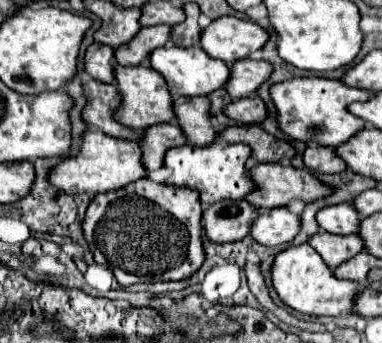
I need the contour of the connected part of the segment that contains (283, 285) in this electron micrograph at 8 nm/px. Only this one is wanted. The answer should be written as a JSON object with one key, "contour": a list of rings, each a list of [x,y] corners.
{"contour":[[[309,244],[291,246],[279,252],[273,262],[271,276],[273,276],[273,286],[279,292],[281,300],[301,314],[309,314],[309,316],[353,314],[355,296],[359,294],[359,284],[337,278],[333,270],[323,262],[323,258],[315,252],[315,248]]]}

